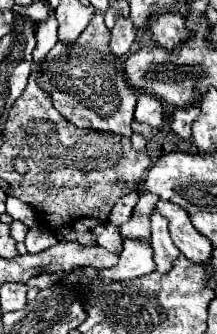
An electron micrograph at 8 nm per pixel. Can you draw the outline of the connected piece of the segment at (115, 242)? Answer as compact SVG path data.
M103 223L93 230L96 241L106 247L108 251L122 251L122 237L118 233L118 227L110 225L110 223Z

